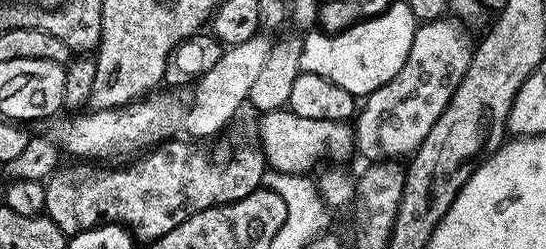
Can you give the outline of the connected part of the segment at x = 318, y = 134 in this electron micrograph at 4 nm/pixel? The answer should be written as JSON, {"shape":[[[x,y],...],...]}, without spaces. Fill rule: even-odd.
{"shape":[[[287,110],[266,112],[260,119],[258,147],[264,154],[267,167],[274,171],[307,173],[324,155],[332,162],[344,162],[354,152],[354,128],[348,122],[322,122],[314,118],[298,118]]]}

